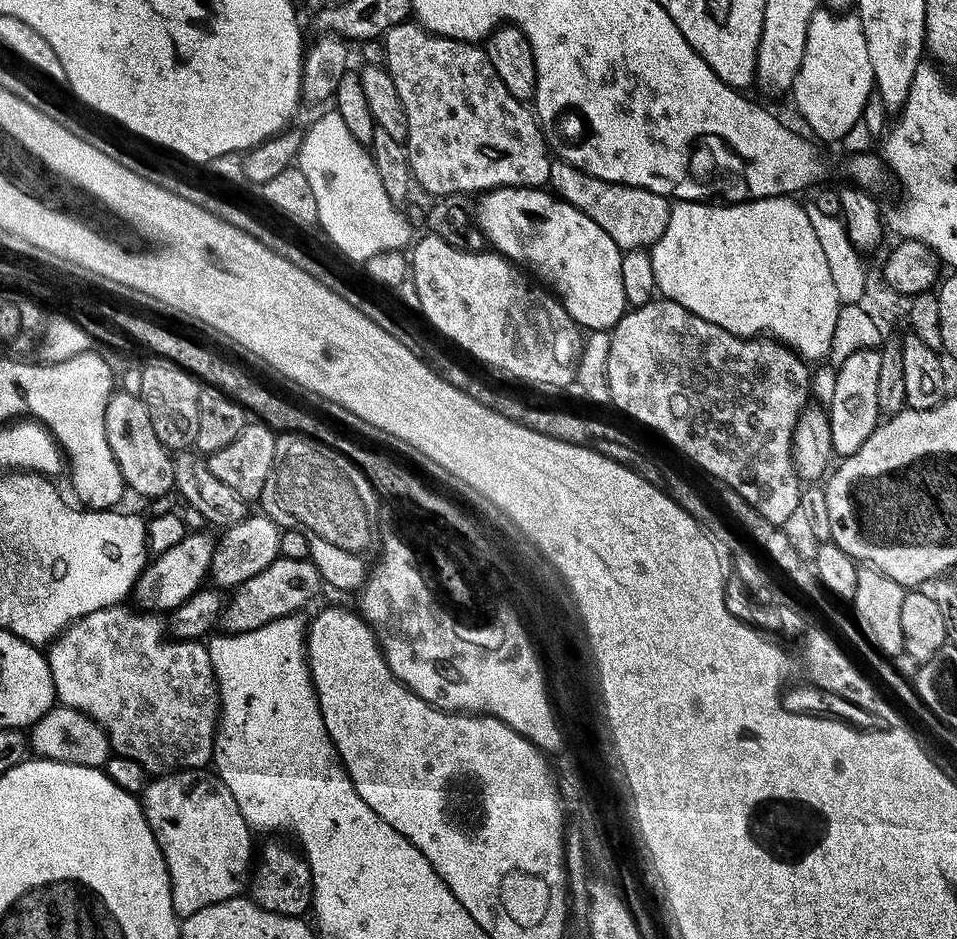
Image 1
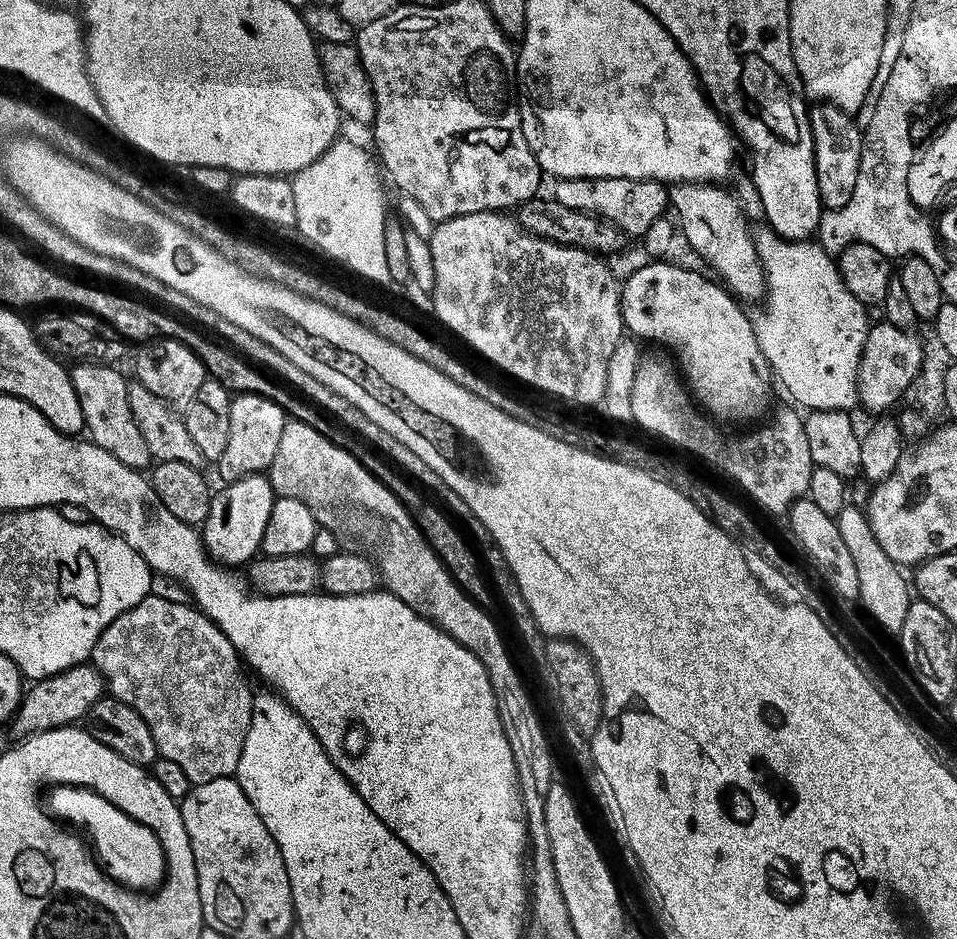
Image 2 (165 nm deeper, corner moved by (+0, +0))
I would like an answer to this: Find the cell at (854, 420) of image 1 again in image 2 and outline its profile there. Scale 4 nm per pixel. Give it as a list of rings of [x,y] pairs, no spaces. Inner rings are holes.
[[[887,322],[873,323],[868,330],[868,337],[862,350],[862,358],[858,366],[858,378],[856,379],[856,398],[859,407],[865,408],[873,414],[884,414],[887,408],[892,408],[897,403],[901,403],[904,391],[913,381],[918,368],[922,364],[923,346],[919,335],[911,336],[913,333],[907,328],[899,328]]]

